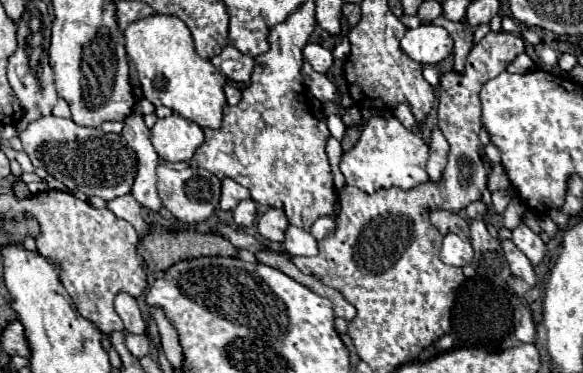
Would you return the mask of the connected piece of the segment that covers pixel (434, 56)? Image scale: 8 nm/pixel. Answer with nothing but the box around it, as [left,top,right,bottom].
[400,25,454,65]

